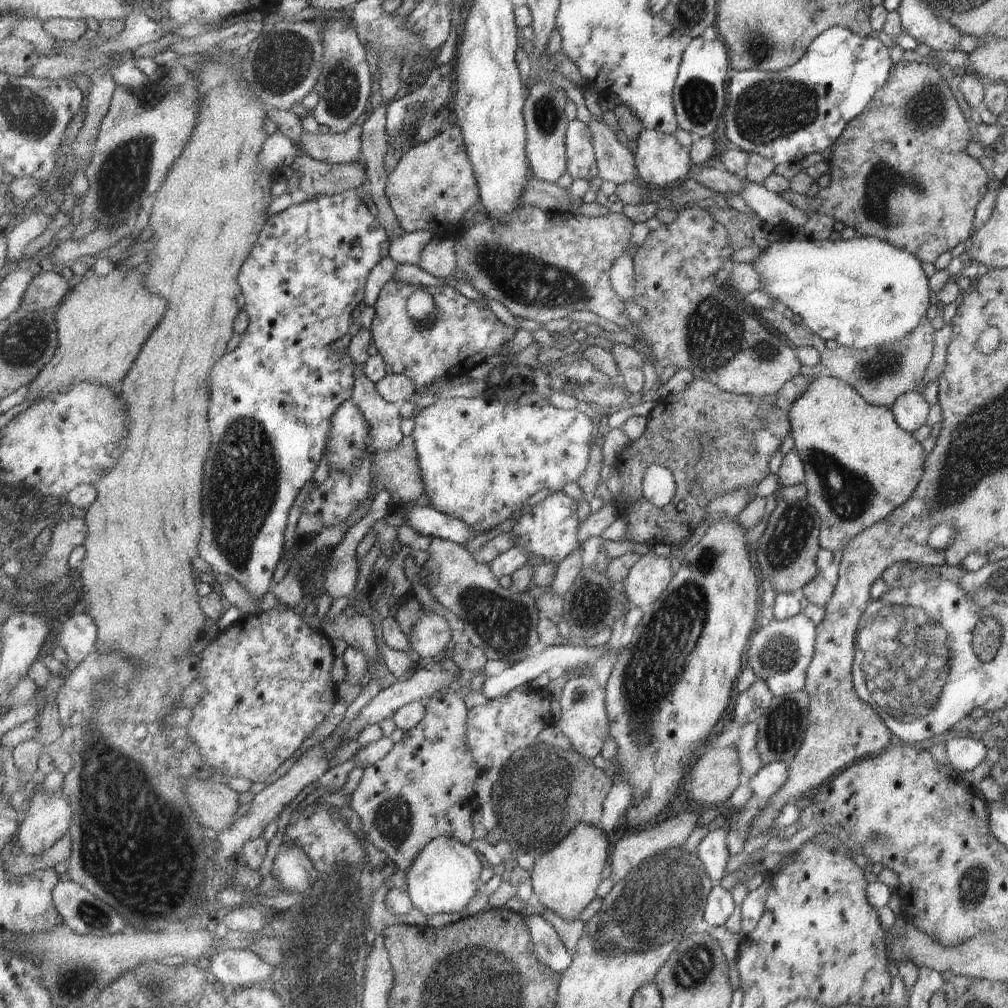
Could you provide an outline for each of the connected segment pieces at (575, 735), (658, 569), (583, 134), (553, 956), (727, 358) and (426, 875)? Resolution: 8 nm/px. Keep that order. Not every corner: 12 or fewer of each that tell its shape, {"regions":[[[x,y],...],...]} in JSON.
{"regions":[[[573,675],[557,723],[592,760],[611,738],[607,690]],[[650,552],[625,581],[627,595],[649,608],[674,579],[672,560]],[[569,124],[569,173],[592,182],[601,176],[590,128]],[[524,914],[532,930],[538,960],[556,971],[570,970],[568,953],[548,918]],[[680,212],[635,254],[643,338],[734,395],[799,374],[789,342],[716,280],[726,228]],[[454,838],[434,840],[408,875],[428,917],[461,914],[484,864]]]}

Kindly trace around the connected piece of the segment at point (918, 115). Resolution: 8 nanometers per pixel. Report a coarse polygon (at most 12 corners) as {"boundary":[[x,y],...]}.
{"boundary":[[892,64],[780,195],[935,264],[973,234],[986,171],[939,70]]}

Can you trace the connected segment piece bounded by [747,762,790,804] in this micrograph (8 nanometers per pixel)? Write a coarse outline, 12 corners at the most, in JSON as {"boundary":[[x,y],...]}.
{"boundary":[[784,762],[765,764],[747,783],[766,804],[788,780]]}

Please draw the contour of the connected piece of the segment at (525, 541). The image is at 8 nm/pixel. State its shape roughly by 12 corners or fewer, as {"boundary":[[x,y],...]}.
{"boundary":[[553,492],[517,521],[526,550],[560,565],[582,548],[578,501]]}

